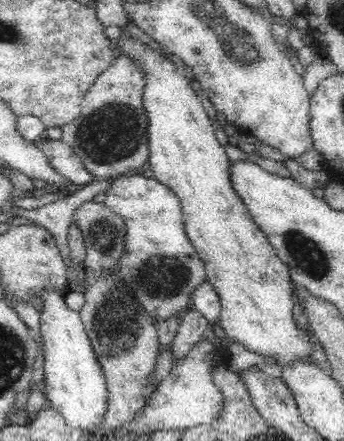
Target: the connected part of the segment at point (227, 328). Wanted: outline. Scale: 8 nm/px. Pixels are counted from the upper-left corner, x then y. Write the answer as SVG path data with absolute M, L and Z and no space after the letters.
M123 31L116 40L116 54L133 56L138 63L142 63L142 71L146 72L142 103L145 104L146 116L149 119L147 145L150 152L150 169L154 173L153 177L170 187L181 200L186 235L204 261L206 280L214 285L218 293L221 303L220 327L229 339L242 344L246 350L262 356L273 356L278 366L286 366L295 359L313 362L308 331L298 328L292 315L295 300L292 298L294 282L290 278L290 271L234 190L230 182L229 156L226 148L214 135L214 122L210 121L204 111L201 101L191 88L191 82L178 72L173 62Z

